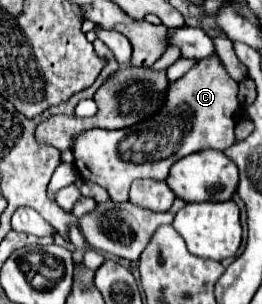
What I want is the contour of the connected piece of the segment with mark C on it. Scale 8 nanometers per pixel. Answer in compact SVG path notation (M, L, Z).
M214 53L198 59L186 75L168 85L160 111L150 119L126 129L90 129L80 133L72 145L74 165L82 179L104 187L112 201L128 201L130 183L134 179L164 181L170 167L182 157L200 149L224 151L234 145L238 111L238 83L228 75L222 59Z

